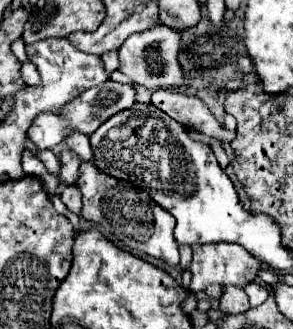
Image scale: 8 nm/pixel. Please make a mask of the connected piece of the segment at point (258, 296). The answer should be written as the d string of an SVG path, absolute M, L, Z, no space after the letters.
M252 281L250 285L244 287L244 291L246 291L246 295L248 295L252 307L258 307L260 303L266 301L266 285L260 285L260 283Z

